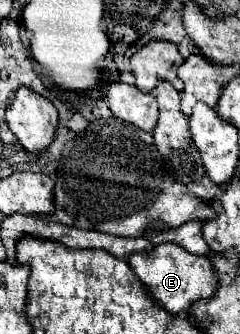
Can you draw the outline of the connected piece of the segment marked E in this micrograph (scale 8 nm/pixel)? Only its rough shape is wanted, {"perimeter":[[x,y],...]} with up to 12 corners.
{"perimeter":[[176,243],[132,253],[130,269],[168,313],[212,297],[208,257]]}

